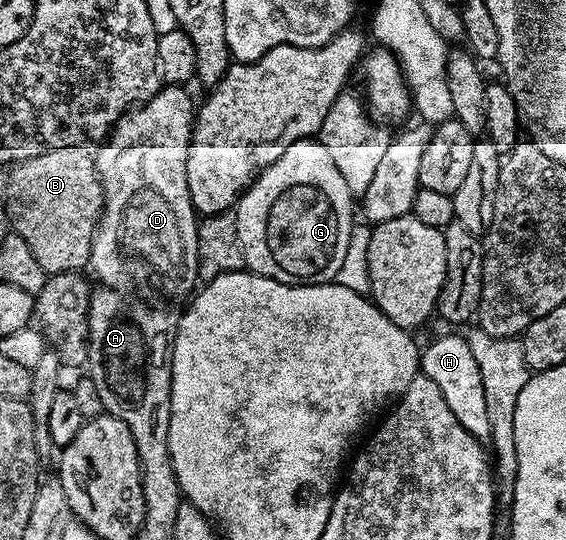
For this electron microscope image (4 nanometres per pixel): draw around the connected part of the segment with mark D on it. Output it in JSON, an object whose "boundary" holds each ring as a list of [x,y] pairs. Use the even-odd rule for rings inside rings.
{"boundary":[[[165,86],[160,92],[156,92],[149,100],[138,103],[132,110],[117,121],[107,139],[96,149],[97,173],[101,179],[101,185],[105,191],[105,205],[101,207],[101,221],[97,224],[97,232],[93,236],[93,245],[89,255],[88,267],[93,268],[95,275],[101,279],[100,283],[107,288],[114,288],[118,294],[129,294],[136,288],[150,288],[161,296],[181,296],[184,292],[192,293],[193,280],[198,279],[197,274],[197,225],[199,214],[193,208],[191,194],[187,190],[187,150],[193,137],[193,122],[195,119],[195,100],[185,93],[181,86]]]}

